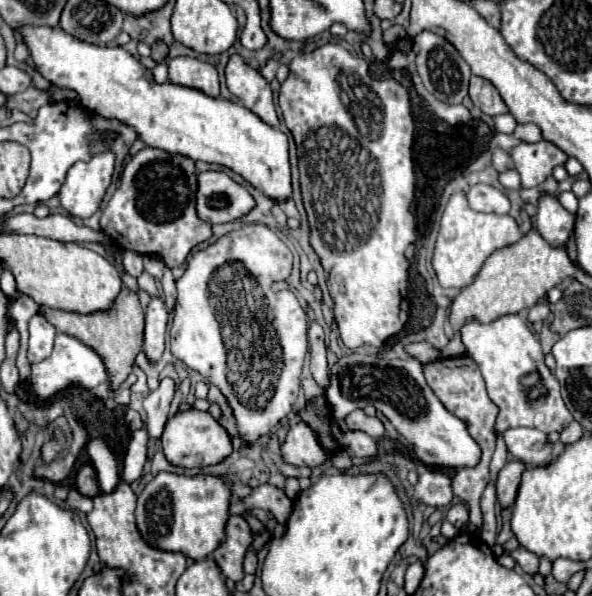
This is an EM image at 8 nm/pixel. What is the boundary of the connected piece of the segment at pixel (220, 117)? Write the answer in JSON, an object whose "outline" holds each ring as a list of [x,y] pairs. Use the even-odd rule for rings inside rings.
{"outline":[[[38,27],[38,29],[18,29],[18,33],[28,43],[34,65],[48,81],[52,81],[56,87],[74,89],[82,105],[100,113],[102,117],[118,119],[122,123],[132,125],[138,131],[138,137],[146,145],[154,145],[168,153],[186,155],[194,161],[206,161],[206,163],[218,163],[218,165],[230,167],[232,171],[242,175],[248,183],[252,183],[258,191],[262,191],[270,199],[276,199],[278,203],[288,201],[292,197],[288,137],[280,129],[266,125],[260,117],[256,117],[250,109],[242,107],[240,103],[232,103],[220,97],[212,99],[212,97],[206,97],[202,91],[172,85],[172,83],[158,85],[152,79],[152,73],[148,77],[148,69],[122,47],[90,45],[90,43],[78,41],[76,37],[70,37],[62,29]]]}

